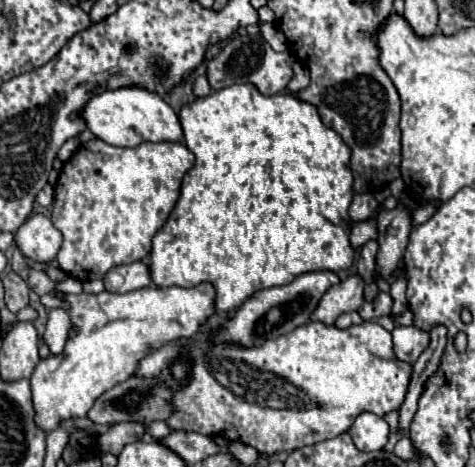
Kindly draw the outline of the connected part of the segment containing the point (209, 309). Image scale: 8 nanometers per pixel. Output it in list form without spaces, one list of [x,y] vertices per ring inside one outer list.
[[[201,283],[191,289],[157,289],[151,285],[123,295],[109,291],[97,295],[67,295],[57,291],[55,297],[69,303],[71,325],[77,333],[67,339],[63,353],[39,359],[31,375],[37,411],[35,421],[47,433],[55,429],[61,419],[85,417],[103,391],[129,379],[137,371],[141,359],[161,349],[161,345],[195,337],[201,325],[215,315],[215,289],[211,283]]]

